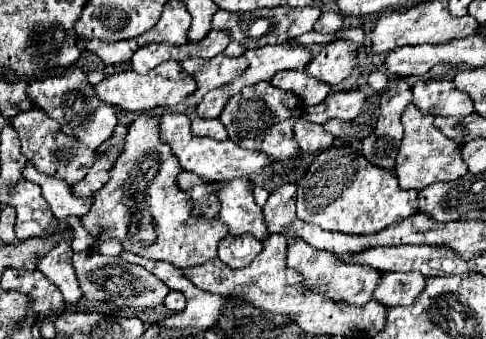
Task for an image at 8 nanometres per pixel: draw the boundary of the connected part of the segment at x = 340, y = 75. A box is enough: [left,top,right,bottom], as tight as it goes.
[306,40,356,86]

